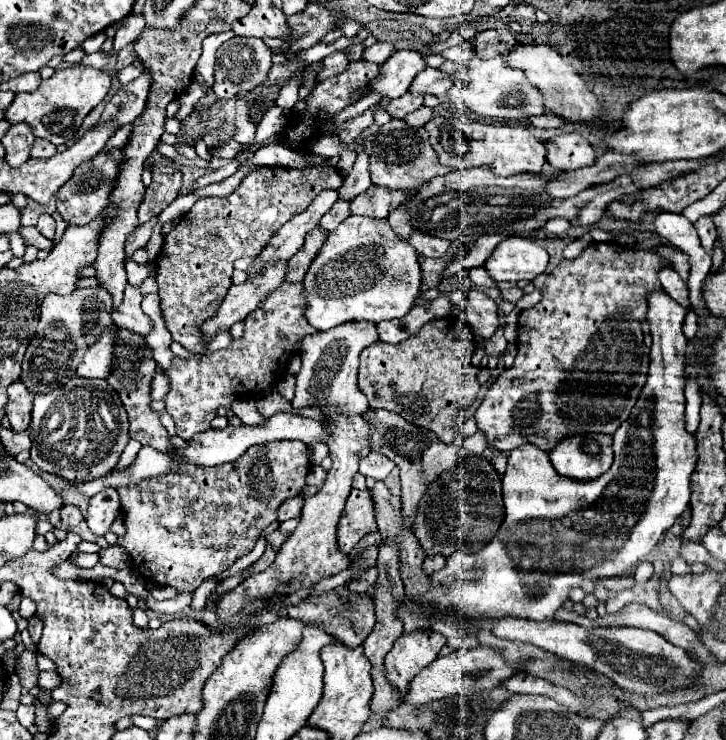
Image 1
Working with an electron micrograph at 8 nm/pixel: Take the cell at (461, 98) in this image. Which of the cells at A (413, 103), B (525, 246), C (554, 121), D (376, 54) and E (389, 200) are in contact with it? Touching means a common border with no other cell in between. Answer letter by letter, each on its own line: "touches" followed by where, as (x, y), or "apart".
A: apart
B: apart
C: touches (536, 115)
D: apart
E: apart

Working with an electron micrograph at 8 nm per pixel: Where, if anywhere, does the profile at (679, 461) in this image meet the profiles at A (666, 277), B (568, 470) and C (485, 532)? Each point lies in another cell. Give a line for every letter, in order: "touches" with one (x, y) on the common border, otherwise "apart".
A: touches (675, 300)
B: touches (582, 479)
C: touches (495, 532)

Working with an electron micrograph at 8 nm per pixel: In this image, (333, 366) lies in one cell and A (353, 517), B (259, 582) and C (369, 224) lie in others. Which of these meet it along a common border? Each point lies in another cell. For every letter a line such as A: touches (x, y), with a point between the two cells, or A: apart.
A: apart
B: touches (348, 415)
C: touches (350, 321)

